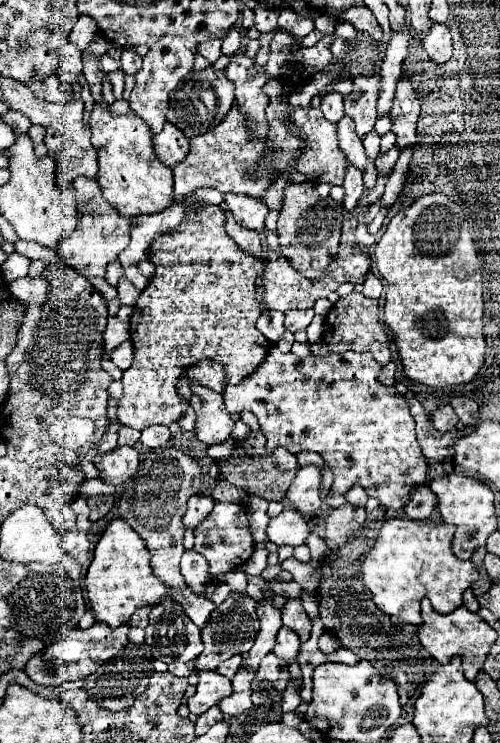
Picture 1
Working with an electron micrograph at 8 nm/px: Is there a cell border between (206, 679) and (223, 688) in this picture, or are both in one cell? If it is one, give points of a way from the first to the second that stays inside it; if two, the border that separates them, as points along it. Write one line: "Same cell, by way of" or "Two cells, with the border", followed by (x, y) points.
Same cell, by way of (214, 680)

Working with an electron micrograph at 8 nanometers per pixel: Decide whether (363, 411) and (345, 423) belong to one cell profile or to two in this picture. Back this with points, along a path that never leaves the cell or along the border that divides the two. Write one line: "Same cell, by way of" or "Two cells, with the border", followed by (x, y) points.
Same cell, by way of (354, 416)

